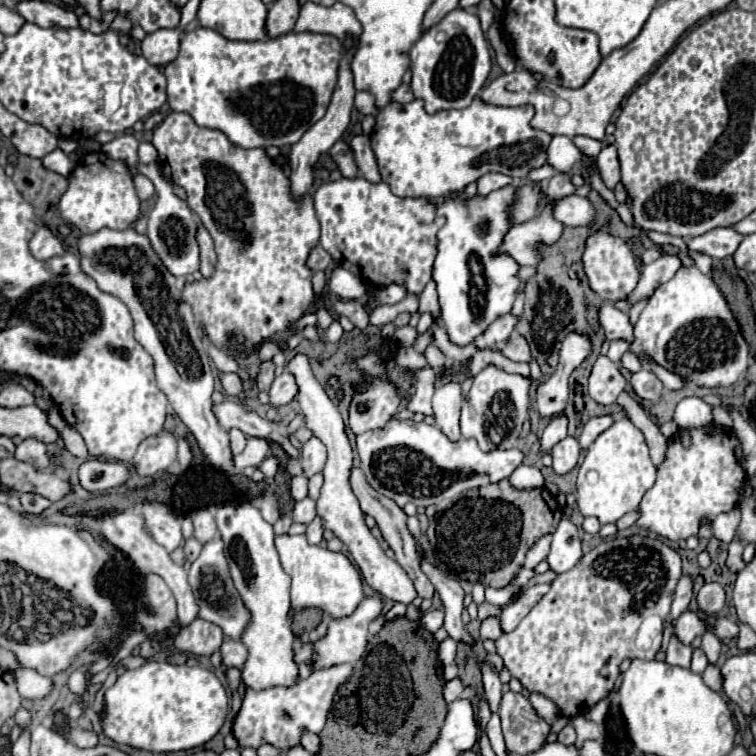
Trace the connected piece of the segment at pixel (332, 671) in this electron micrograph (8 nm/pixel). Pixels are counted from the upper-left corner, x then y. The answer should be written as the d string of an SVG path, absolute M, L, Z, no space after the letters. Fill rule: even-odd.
M341 664L341 666L331 666L327 670L313 670L307 680L301 680L291 688L267 688L259 692L247 690L239 716L233 724L233 732L239 744L257 748L263 742L269 742L279 750L299 746L303 728L315 734L321 732L327 720L327 712L333 704L333 696L337 688L349 678L349 674L351 674L351 664ZM285 714L289 714L289 718L285 718Z

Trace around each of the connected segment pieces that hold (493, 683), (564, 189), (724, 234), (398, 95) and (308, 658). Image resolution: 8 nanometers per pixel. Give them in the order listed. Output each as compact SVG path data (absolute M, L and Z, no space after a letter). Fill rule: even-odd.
M483 662L483 688L485 696L491 704L491 712L499 712L501 706L501 680L499 674L495 674L487 662Z
M555 174L555 176L549 180L547 194L549 194L551 200L569 196L569 194L573 194L573 192L575 192L575 186L571 184L571 174Z
M713 228L701 236L687 240L685 244L691 252L701 252L711 256L713 260L721 260L731 256L741 240L743 236L737 234L733 228Z
M401 84L397 90L391 92L391 102L411 102L413 100L413 92L409 84Z
M299 642L295 646L295 660L297 662L307 662L307 664L313 662L313 648L311 648L309 642Z

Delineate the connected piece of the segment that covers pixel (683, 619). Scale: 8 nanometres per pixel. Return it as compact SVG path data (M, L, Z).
M691 610L683 612L673 628L673 632L683 644L691 644L697 636L703 636L707 630L709 630L709 618L705 620L699 612L691 612Z

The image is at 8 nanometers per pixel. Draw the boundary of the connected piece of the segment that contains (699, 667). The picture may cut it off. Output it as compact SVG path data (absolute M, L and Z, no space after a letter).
M695 648L695 652L693 652L693 662L691 662L691 670L693 672L697 672L697 674L701 674L705 668L707 668L707 656L701 652L701 648Z

